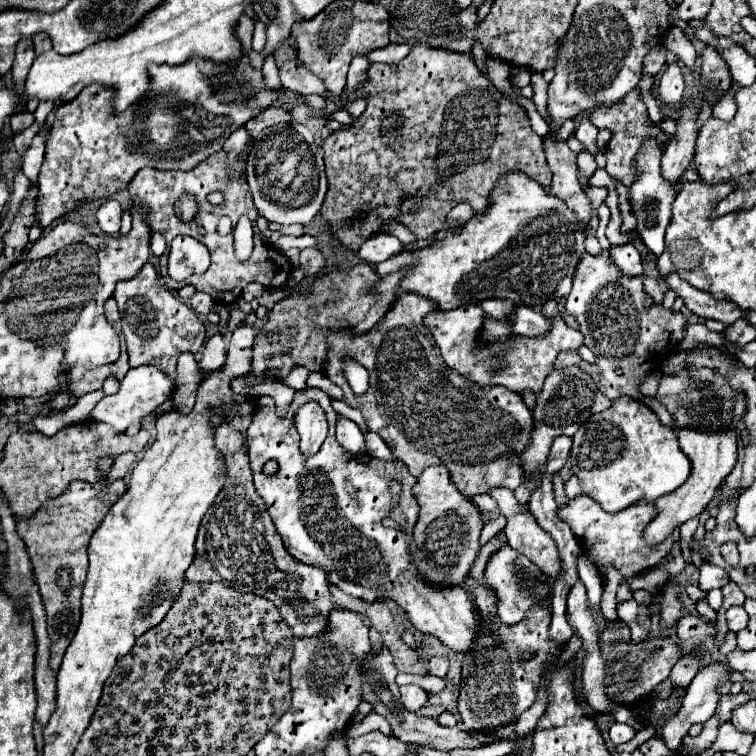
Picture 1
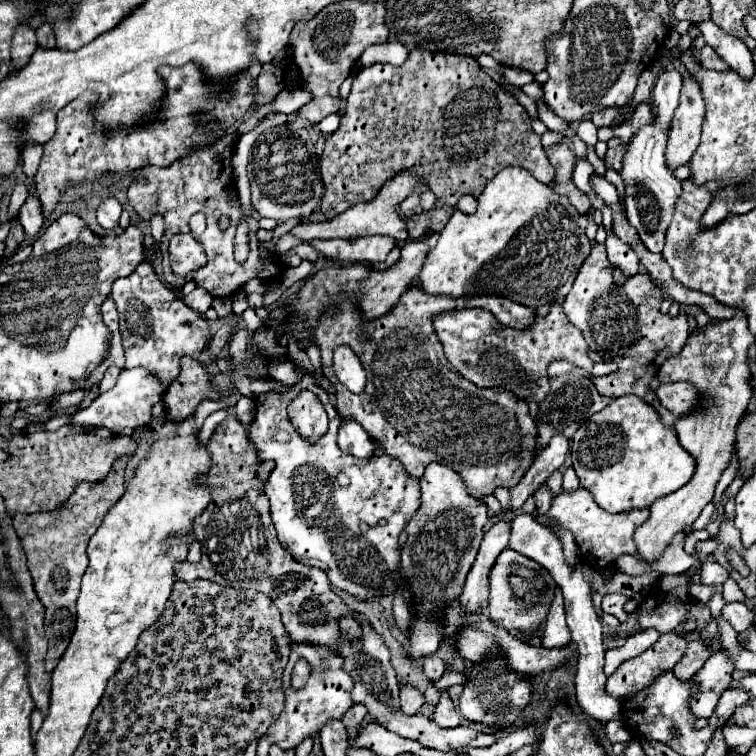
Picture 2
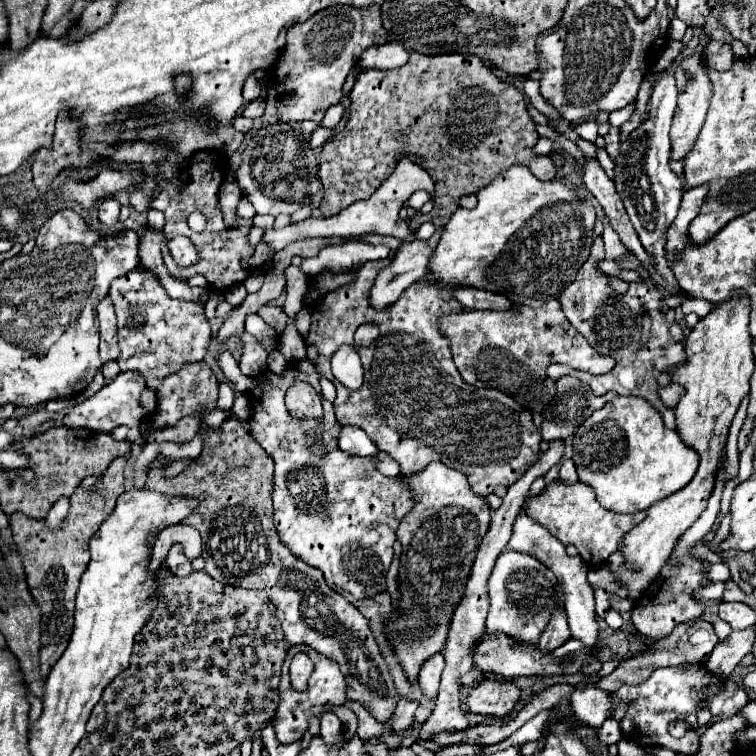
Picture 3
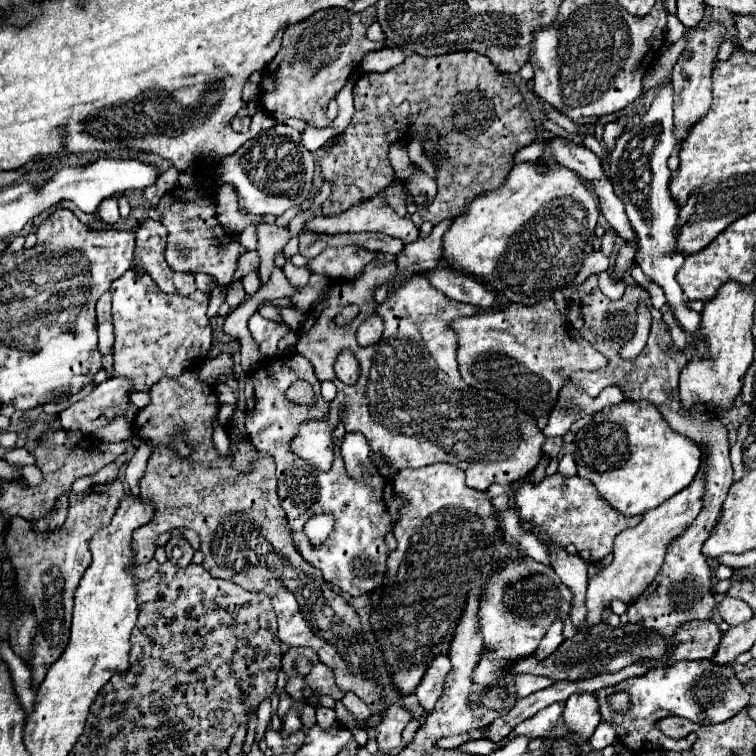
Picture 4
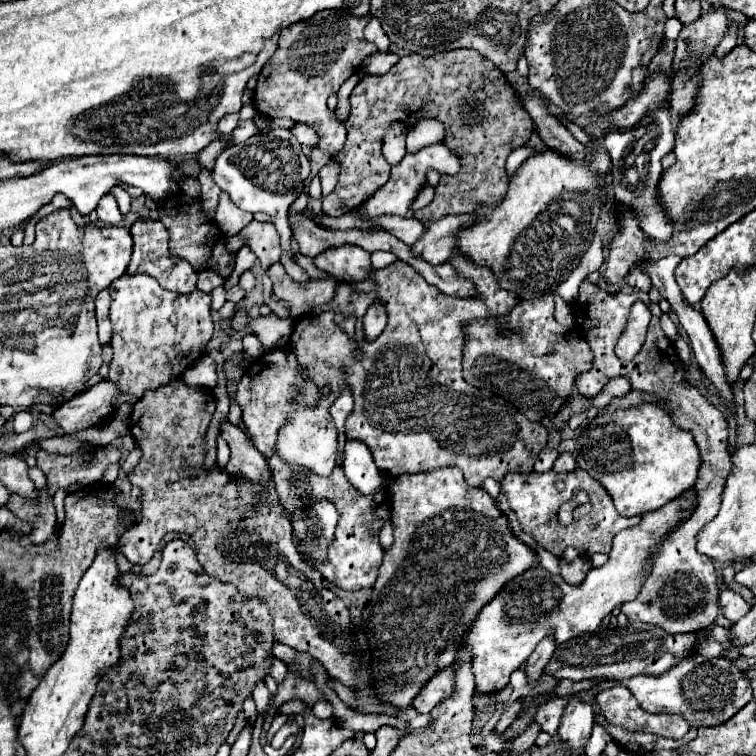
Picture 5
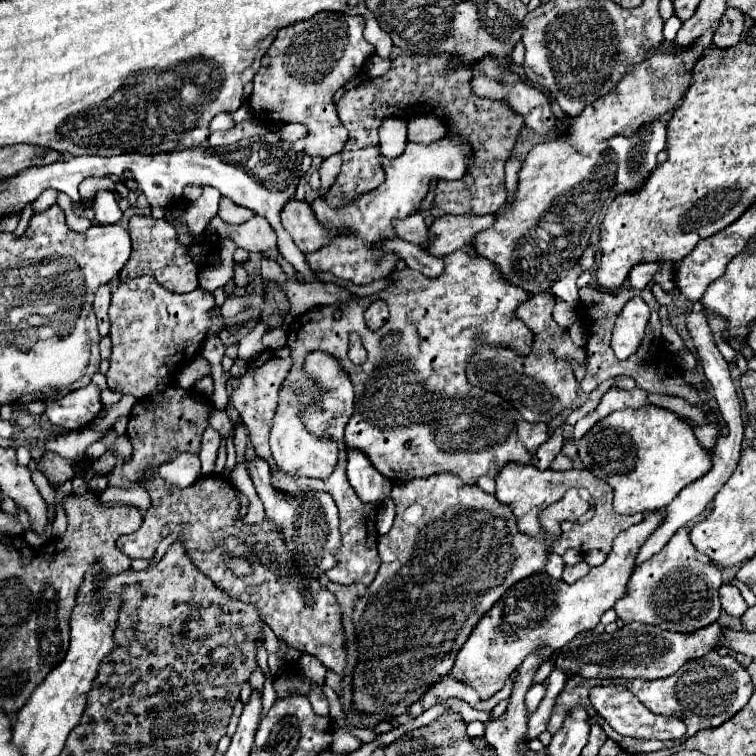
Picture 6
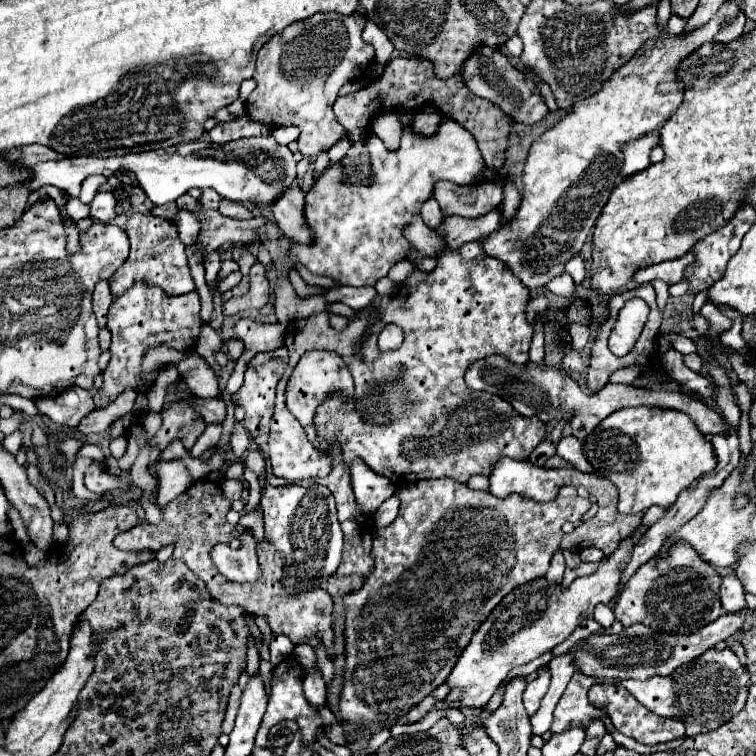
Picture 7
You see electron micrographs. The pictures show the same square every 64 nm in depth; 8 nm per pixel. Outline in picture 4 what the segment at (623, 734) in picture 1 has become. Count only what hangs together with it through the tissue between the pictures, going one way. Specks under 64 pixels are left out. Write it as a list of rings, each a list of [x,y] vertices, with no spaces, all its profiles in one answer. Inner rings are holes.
[[[598,724],[598,728],[594,730],[594,734],[592,734],[592,738],[590,738],[588,744],[590,744],[590,748],[594,752],[602,752],[614,740],[616,740],[616,734],[612,732],[612,726],[610,724]]]

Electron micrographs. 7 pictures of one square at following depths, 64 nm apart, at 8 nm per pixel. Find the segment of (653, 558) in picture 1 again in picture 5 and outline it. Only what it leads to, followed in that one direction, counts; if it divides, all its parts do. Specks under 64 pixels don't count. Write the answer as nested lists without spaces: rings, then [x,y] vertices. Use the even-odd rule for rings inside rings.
[[[576,468],[574,472],[562,472],[562,474],[558,474],[554,470],[542,472],[542,474],[534,472],[534,470],[528,474],[510,472],[502,478],[500,492],[508,498],[508,504],[514,510],[522,530],[526,534],[530,534],[542,548],[546,548],[548,552],[552,552],[558,558],[562,556],[562,552],[568,546],[574,546],[584,558],[590,558],[594,552],[608,554],[612,548],[612,538],[620,530],[628,528],[628,526],[636,526],[642,520],[642,516],[632,516],[632,518],[620,516],[612,504],[610,494],[604,490],[604,486],[598,484],[598,480],[594,480],[588,472],[582,472],[582,468]],[[574,490],[586,490],[592,504],[602,500],[602,508],[592,508],[586,516],[578,518],[578,522],[574,522],[570,526],[560,526],[556,520],[558,508],[570,500]]]

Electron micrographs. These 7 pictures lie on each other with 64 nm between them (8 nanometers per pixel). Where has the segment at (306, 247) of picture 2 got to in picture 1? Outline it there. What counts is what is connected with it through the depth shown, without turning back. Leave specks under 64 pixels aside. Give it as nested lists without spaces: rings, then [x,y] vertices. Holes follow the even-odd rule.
[[[304,248],[300,250],[300,268],[310,274],[310,276],[316,276],[320,274],[324,266],[324,256],[320,254],[318,248]]]

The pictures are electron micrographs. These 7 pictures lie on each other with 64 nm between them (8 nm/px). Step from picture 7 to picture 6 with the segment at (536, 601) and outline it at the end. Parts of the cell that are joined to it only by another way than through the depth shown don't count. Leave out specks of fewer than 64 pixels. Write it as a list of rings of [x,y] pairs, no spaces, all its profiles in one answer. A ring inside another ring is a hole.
[[[664,512],[646,514],[640,524],[624,530],[614,542],[606,562],[592,568],[574,584],[554,580],[546,572],[532,574],[526,580],[514,584],[472,630],[468,642],[456,656],[456,664],[450,670],[450,676],[472,686],[482,700],[488,700],[504,686],[506,678],[524,662],[526,656],[538,652],[540,648],[558,650],[576,634],[594,628],[602,612],[610,610],[614,602],[624,596],[628,576],[634,570],[636,552],[648,538],[648,532],[660,524],[660,516],[664,516]]]

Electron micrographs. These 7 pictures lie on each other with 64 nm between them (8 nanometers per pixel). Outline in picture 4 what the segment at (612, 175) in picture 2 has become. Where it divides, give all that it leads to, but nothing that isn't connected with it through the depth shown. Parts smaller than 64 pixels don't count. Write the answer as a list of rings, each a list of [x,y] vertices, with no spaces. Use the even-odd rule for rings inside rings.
[[[578,134],[584,141],[584,145],[590,149],[594,154],[596,154],[601,161],[604,161],[606,159],[606,152],[603,150],[599,142],[590,135],[580,135]]]

